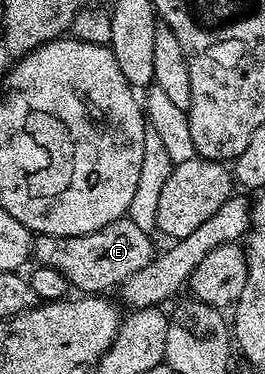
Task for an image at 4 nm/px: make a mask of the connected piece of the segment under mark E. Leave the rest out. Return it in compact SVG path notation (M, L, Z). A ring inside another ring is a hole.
M123 217L83 235L40 235L32 239L32 259L39 267L56 269L78 293L106 293L154 260L156 246L140 225Z

